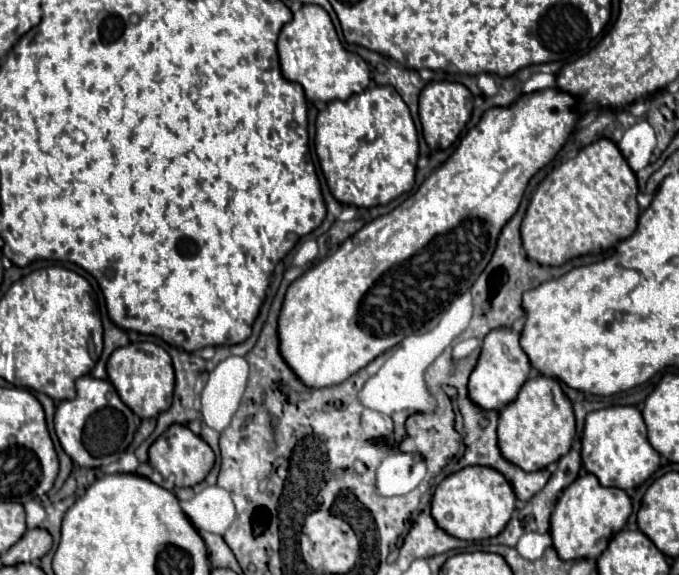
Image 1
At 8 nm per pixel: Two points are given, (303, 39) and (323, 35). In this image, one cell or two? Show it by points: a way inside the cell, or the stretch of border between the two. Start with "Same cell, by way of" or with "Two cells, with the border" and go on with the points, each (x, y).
Same cell, by way of (319, 43)

